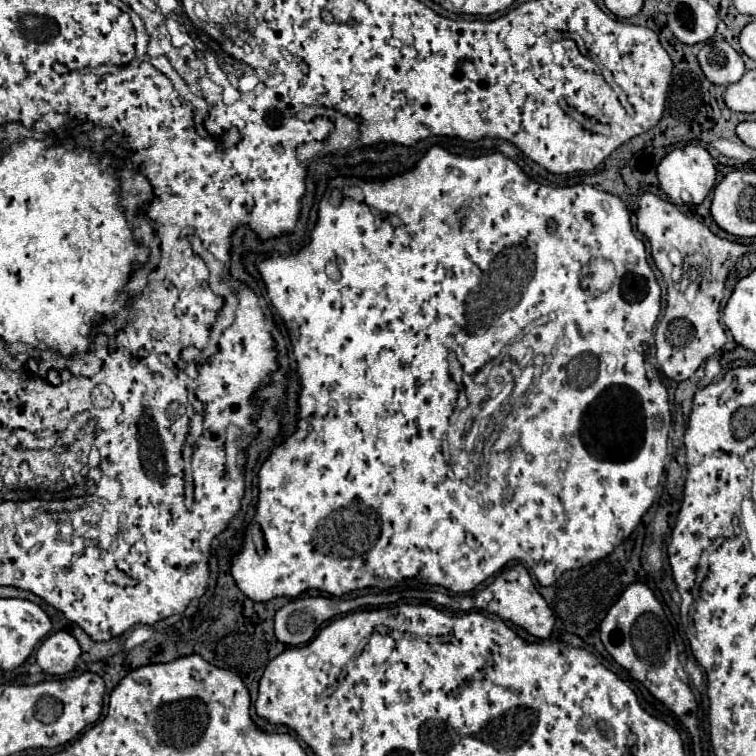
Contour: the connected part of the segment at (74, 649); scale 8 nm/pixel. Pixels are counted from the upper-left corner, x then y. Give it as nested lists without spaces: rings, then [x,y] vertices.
[[[60,630],[60,632],[54,632],[52,636],[48,636],[40,644],[40,648],[36,652],[36,662],[44,674],[64,676],[74,670],[80,652],[82,650],[80,650],[78,640],[70,632]]]

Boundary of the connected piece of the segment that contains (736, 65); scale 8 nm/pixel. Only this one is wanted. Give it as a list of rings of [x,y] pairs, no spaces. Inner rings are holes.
[[[724,40],[706,42],[698,54],[698,62],[704,76],[712,84],[728,86],[732,82],[738,82],[746,72],[742,56]]]

